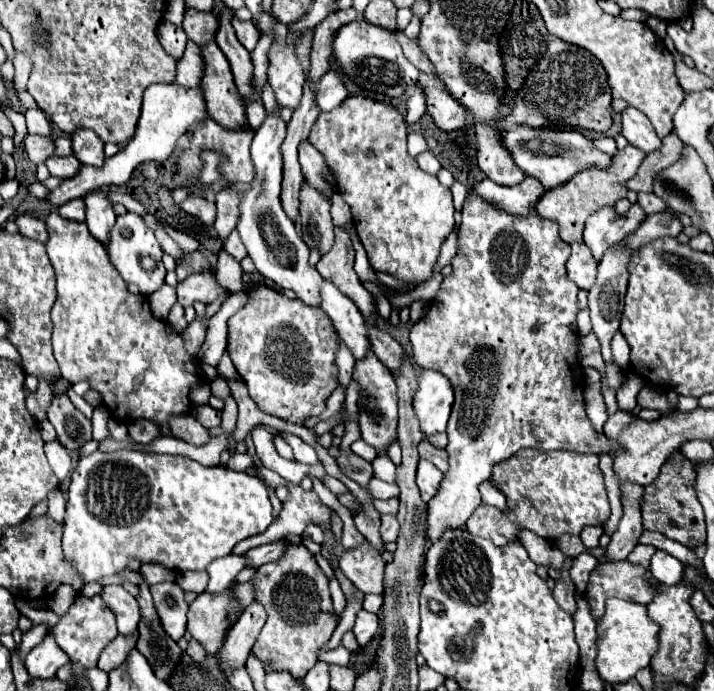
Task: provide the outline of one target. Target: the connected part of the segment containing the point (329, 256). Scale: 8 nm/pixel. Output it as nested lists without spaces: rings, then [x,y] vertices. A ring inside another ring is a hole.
[[[342,228],[334,229],[334,234],[335,241],[332,249],[321,257],[316,268],[321,276],[336,284],[336,288],[358,306],[358,310],[362,312],[362,316],[370,326],[376,326],[378,312],[374,304],[374,296],[362,286],[360,278],[354,272],[354,250],[350,238]]]

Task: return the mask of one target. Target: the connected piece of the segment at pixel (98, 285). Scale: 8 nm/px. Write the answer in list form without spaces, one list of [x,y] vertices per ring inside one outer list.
[[[52,212],[46,220],[46,226],[50,234],[46,248],[56,272],[58,292],[58,298],[52,306],[52,346],[62,378],[72,384],[86,380],[90,388],[102,396],[104,406],[108,408],[114,420],[132,422],[138,418],[146,418],[160,424],[162,432],[168,434],[166,422],[172,416],[190,412],[190,386],[200,380],[198,366],[194,358],[184,350],[182,336],[166,322],[152,316],[148,298],[132,296],[128,292],[128,284],[122,280],[116,268],[112,268],[104,244],[88,232],[88,226],[84,222],[72,222],[62,218],[58,212]]]

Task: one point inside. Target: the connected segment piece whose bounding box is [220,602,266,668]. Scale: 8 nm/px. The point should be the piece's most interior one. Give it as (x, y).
(241, 638)

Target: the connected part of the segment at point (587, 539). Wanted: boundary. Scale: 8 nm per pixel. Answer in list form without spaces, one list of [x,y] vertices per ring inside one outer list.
[[[588,526],[588,528],[584,528],[584,532],[580,534],[580,540],[582,540],[582,544],[584,544],[586,548],[596,548],[602,534],[604,534],[604,528],[602,528],[602,526]]]

